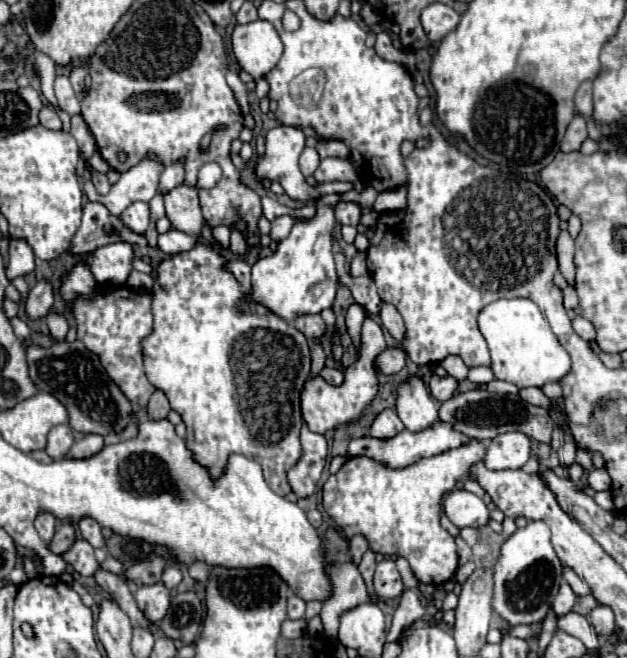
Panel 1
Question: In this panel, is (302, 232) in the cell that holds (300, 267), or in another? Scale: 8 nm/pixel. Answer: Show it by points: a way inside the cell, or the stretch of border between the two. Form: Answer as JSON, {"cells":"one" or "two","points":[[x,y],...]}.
{"cells":"one","points":[[302,248]]}

